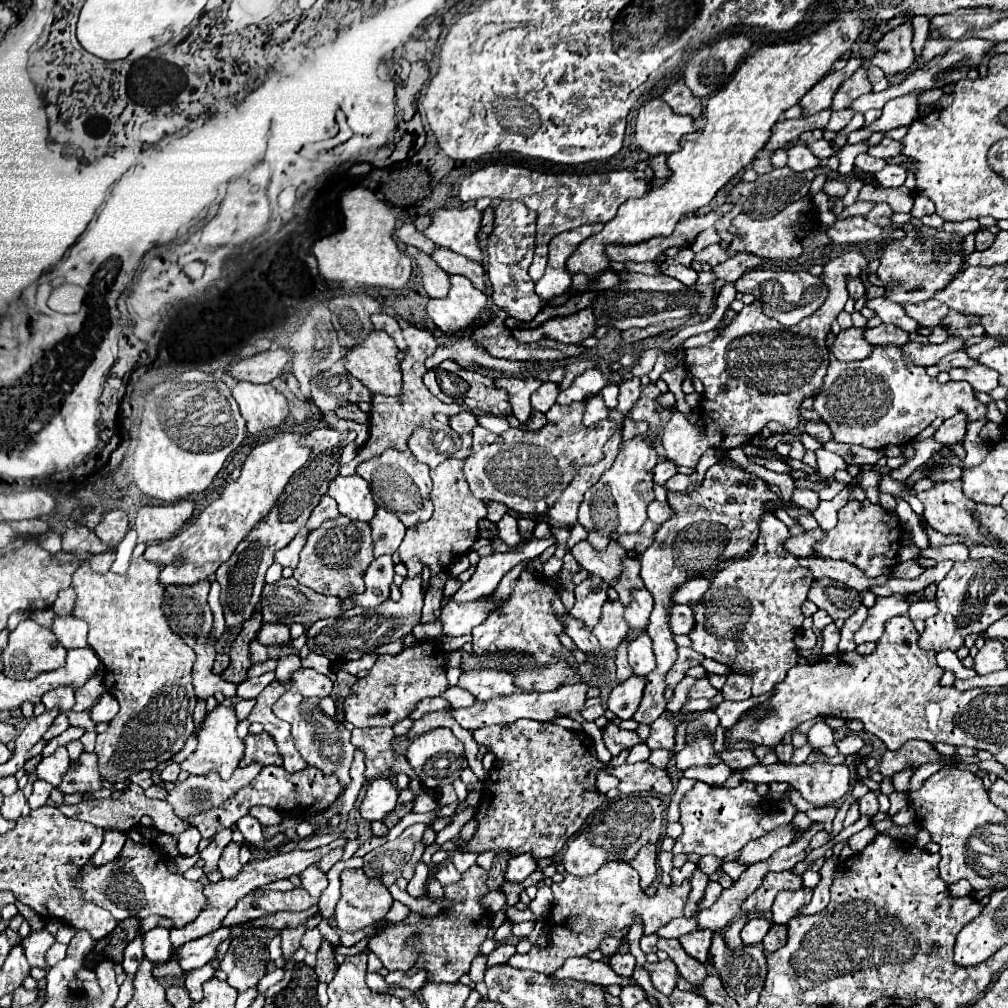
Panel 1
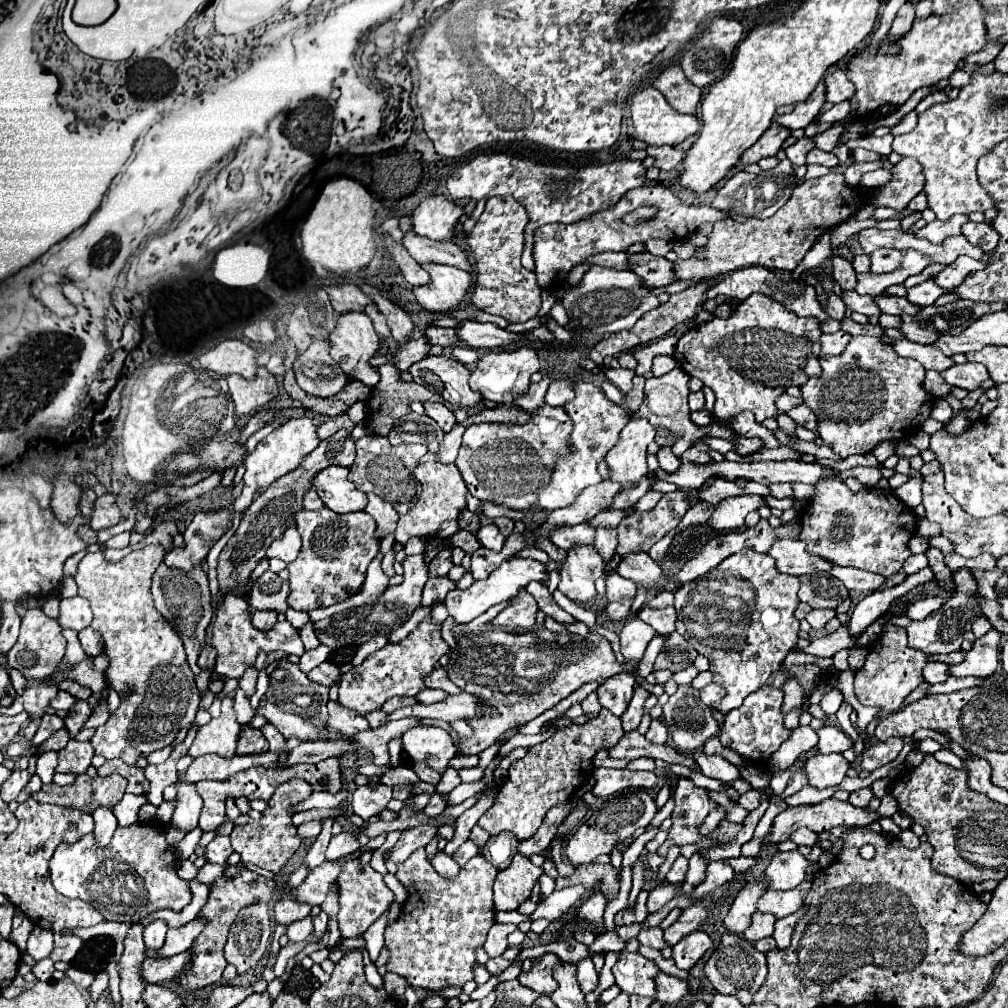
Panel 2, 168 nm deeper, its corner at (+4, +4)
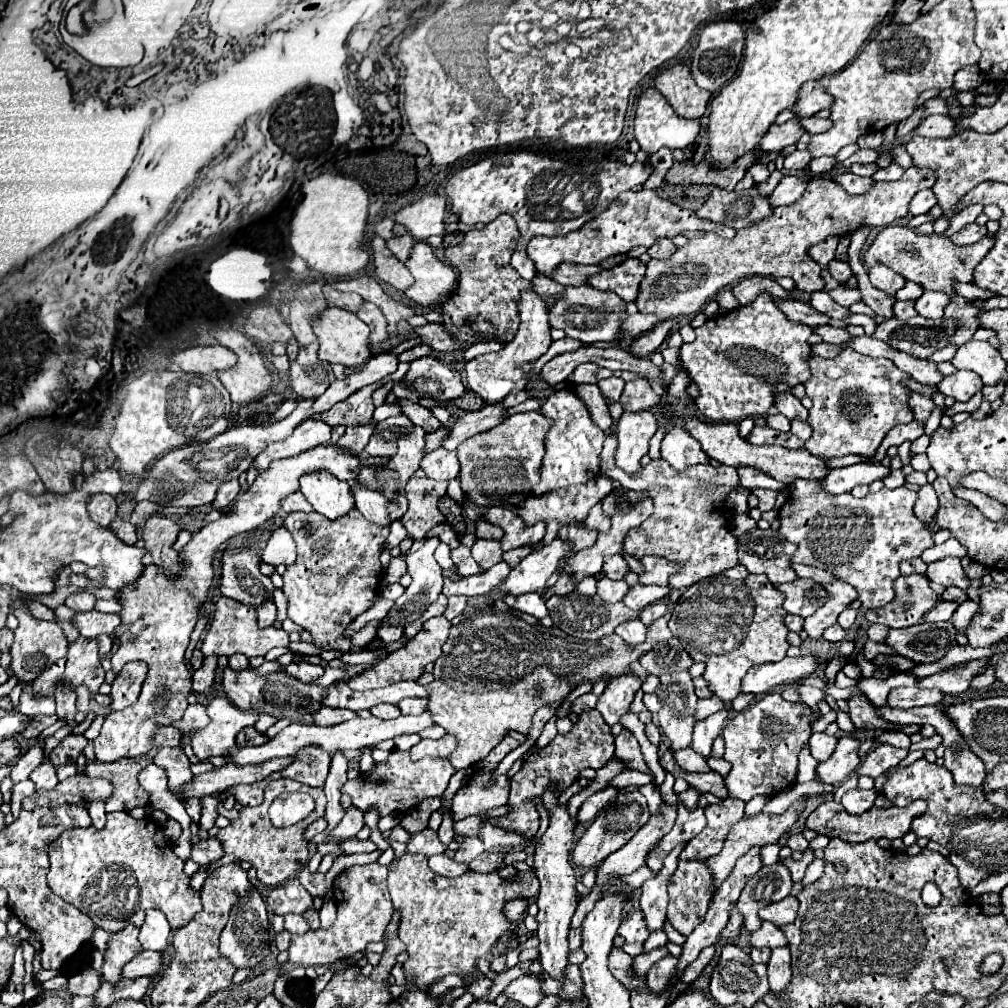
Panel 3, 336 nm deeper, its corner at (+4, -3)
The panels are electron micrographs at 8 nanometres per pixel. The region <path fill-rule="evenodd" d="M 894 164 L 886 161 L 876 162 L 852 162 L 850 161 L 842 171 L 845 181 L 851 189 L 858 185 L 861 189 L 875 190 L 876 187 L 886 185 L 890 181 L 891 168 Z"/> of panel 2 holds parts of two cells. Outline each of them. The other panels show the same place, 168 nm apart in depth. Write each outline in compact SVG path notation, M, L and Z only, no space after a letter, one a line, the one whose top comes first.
M850 161L842 171L844 172L845 181L848 182L851 189L858 186L858 179L861 178L864 173L875 171L876 169L891 170L894 164L886 161L876 162L852 162Z
M876 169L875 171L864 173L860 179L858 179L858 185L861 189L875 190L876 187L886 185L892 177L890 170Z

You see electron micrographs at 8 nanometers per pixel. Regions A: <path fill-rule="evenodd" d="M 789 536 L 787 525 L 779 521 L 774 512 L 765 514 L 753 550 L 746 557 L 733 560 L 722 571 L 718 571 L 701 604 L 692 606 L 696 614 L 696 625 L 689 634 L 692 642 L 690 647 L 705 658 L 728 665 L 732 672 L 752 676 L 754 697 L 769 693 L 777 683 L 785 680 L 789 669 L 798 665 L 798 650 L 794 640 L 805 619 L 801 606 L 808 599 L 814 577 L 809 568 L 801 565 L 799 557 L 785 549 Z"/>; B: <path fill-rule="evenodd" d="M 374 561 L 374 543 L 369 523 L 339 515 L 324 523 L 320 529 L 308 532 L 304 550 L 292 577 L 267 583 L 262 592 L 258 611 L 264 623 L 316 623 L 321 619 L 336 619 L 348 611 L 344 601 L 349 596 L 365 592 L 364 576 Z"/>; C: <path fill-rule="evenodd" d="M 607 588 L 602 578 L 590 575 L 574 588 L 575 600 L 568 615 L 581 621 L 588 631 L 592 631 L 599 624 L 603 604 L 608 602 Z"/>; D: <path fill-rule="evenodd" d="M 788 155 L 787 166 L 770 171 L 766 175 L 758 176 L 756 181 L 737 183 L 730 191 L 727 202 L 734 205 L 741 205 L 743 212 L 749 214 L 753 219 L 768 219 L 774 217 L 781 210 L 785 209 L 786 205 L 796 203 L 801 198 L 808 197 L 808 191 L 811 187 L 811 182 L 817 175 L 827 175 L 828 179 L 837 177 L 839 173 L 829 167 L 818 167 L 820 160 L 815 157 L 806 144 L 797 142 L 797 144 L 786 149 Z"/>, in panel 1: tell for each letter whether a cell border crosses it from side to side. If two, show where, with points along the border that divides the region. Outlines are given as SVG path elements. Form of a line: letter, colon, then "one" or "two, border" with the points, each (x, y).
A: one
B: two, border (292, 576), (314, 590), (345, 598)
C: one
D: two, border (786, 167), (788, 166), (795, 171), (817, 167)

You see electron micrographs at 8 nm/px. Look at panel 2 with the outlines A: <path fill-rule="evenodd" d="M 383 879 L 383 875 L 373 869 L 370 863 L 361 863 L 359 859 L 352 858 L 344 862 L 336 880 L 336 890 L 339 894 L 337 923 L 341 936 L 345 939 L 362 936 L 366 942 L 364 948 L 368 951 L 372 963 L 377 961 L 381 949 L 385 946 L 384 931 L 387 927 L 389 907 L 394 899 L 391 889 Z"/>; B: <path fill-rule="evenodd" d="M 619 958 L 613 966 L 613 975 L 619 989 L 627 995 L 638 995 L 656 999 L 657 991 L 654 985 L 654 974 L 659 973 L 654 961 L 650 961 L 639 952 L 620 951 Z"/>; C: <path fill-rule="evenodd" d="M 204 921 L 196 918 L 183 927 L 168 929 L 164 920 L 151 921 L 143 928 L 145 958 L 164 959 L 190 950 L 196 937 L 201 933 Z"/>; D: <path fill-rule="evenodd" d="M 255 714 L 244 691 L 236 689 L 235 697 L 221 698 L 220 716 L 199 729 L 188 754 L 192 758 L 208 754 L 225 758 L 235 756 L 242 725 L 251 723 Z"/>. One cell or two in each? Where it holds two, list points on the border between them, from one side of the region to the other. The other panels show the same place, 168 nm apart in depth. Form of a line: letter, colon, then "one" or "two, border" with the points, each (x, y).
A: two, border (388, 908), (374, 921), (362, 935)
B: one
C: two, border (168, 929), (165, 933), (164, 942), (158, 948), (146, 948)
D: two, border (235, 697), (233, 704), (235, 718), (242, 724)

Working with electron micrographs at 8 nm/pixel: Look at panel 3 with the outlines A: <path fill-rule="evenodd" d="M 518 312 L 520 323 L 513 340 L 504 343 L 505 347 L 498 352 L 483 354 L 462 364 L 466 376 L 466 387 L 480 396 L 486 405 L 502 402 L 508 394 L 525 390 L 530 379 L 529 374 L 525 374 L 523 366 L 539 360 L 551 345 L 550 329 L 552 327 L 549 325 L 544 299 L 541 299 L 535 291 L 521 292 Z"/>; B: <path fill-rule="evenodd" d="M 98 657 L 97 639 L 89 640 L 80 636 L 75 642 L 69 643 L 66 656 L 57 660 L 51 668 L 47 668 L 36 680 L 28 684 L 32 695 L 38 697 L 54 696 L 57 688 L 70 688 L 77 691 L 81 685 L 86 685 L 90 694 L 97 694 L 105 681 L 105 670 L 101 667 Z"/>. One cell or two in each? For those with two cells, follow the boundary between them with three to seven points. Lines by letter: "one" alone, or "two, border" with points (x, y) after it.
A: one
B: one

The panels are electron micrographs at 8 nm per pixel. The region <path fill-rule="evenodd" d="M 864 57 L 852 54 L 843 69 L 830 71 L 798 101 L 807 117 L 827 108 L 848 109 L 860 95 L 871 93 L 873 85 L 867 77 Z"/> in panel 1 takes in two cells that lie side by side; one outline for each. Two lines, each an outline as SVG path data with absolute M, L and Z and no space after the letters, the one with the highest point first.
M852 54L843 69L839 69L838 71L832 70L823 79L820 79L798 101L801 107L803 107L804 117L830 108L837 89L839 89L845 80L854 75L857 69L864 65L867 65L864 57Z
M866 65L855 71L855 74L845 80L843 84L837 89L833 96L833 102L830 107L832 111L839 111L840 109L848 109L856 101L860 95L871 93L873 85L867 77Z

